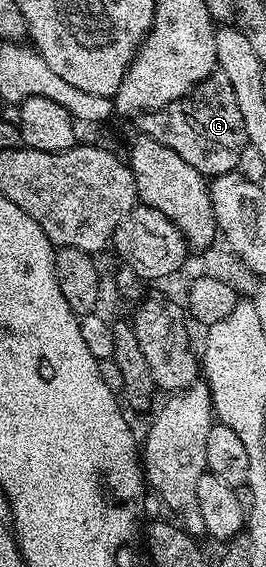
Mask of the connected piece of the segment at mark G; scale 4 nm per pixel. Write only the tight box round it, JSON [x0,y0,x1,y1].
[137,72,249,176]

